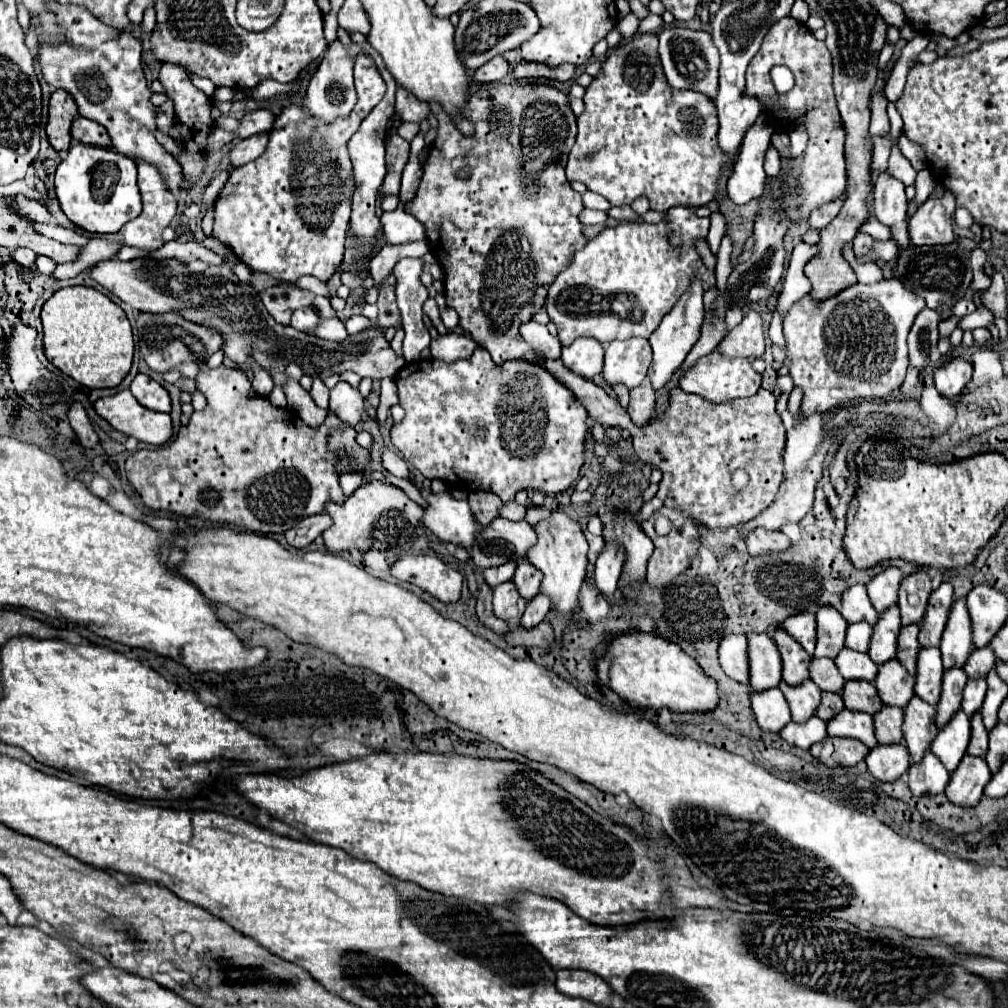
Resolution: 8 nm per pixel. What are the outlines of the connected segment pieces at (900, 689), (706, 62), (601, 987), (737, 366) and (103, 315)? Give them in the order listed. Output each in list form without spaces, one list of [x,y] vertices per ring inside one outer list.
[[[896,659],[888,661],[886,665],[880,665],[874,681],[884,705],[906,707],[914,695],[914,677]]]
[[[666,27],[660,35],[660,59],[664,73],[668,77],[668,83],[674,89],[692,89],[698,93],[704,93],[708,97],[714,97],[718,93],[718,49],[712,43],[712,37],[708,31],[692,31],[684,27]]]
[[[560,969],[556,971],[556,987],[568,997],[580,997],[600,1007],[610,1007],[612,989],[602,977],[582,969]]]
[[[714,349],[710,355],[700,357],[700,369],[688,369],[680,375],[678,387],[686,393],[696,393],[700,397],[706,397],[708,401],[724,403],[724,401],[732,401],[738,397],[754,395],[760,389],[760,381],[762,381],[762,375],[752,369],[748,359],[744,359],[744,357],[722,357]]]
[[[80,285],[56,291],[42,307],[42,325],[46,359],[74,381],[104,389],[116,387],[128,375],[134,355],[132,329],[126,313],[100,291]]]

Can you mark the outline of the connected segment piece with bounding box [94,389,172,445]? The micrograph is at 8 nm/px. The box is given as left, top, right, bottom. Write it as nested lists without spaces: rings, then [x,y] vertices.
[[[128,389],[98,399],[94,409],[116,431],[128,437],[136,437],[142,443],[164,445],[172,437],[170,415],[142,407]]]

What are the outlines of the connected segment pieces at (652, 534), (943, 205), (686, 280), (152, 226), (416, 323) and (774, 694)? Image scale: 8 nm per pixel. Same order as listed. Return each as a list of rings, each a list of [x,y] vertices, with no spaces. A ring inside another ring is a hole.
[[[664,505],[658,513],[662,513],[662,515],[666,515],[666,517],[672,519],[672,531],[670,531],[666,537],[656,535],[656,531],[654,531],[654,521],[656,521],[656,517],[658,517],[656,513],[650,515],[650,517],[644,521],[642,529],[644,529],[644,533],[652,539],[654,545],[653,554],[647,564],[646,581],[655,587],[664,587],[664,585],[672,583],[674,577],[676,577],[678,573],[682,573],[682,571],[690,565],[690,559],[692,559],[692,557],[698,553],[698,549],[700,549],[700,539],[698,539],[698,529],[696,529],[696,525],[694,525],[688,517],[682,517],[682,513],[678,513],[678,509],[670,509],[670,507]]]
[[[944,193],[944,197],[930,197],[918,207],[910,219],[910,239],[914,245],[946,245],[954,241],[952,215],[956,203],[954,193]]]
[[[672,207],[666,217],[656,225],[618,225],[606,227],[592,241],[584,245],[584,249],[576,251],[570,265],[552,281],[548,289],[548,305],[546,311],[550,321],[558,329],[558,339],[562,345],[570,345],[576,337],[594,337],[600,343],[610,343],[614,339],[632,339],[632,337],[650,337],[654,329],[658,329],[660,321],[666,313],[678,303],[686,287],[690,287],[692,277],[702,281],[704,291],[716,285],[714,271],[706,269],[702,263],[696,241],[706,239],[710,227],[708,217],[698,217],[694,209],[688,207]]]
[[[132,157],[138,165],[138,187],[142,193],[142,201],[144,201],[144,209],[142,213],[132,219],[130,223],[124,225],[122,235],[124,235],[124,243],[130,247],[140,247],[140,249],[160,249],[164,245],[162,239],[162,231],[170,225],[172,217],[176,215],[176,199],[170,193],[166,181],[162,181],[158,169],[154,169],[154,165],[146,163],[146,161],[138,161],[136,157]]]
[[[428,252],[421,259],[400,259],[392,271],[392,275],[396,277],[396,299],[398,299],[398,309],[402,313],[402,327],[406,331],[402,353],[408,363],[420,359],[422,349],[426,349],[430,345],[430,333],[422,321],[422,303],[428,299],[428,289],[420,281],[420,273],[422,273],[425,263],[434,264],[438,263],[438,260],[431,252]]]
[[[778,687],[766,691],[750,691],[750,701],[762,731],[778,733],[786,723],[792,721],[788,703]]]

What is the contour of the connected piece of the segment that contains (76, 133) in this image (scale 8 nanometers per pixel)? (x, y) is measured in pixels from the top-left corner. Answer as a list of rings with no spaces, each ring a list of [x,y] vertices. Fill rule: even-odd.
[[[78,117],[72,123],[72,137],[82,141],[84,145],[98,145],[98,147],[112,147],[106,129],[86,117]]]

